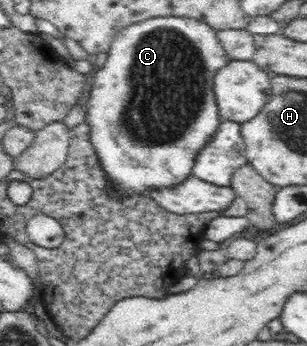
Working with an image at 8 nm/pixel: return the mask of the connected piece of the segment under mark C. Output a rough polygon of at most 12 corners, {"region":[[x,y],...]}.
{"region":[[195,19],[116,33],[89,76],[116,192],[191,174],[230,59]]}

